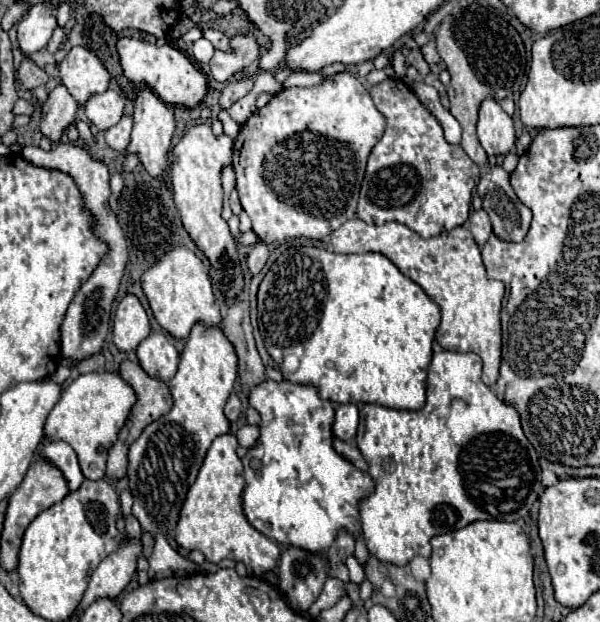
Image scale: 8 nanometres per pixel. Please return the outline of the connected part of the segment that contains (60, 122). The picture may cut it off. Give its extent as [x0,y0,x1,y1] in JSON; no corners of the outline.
[41,86,77,144]

